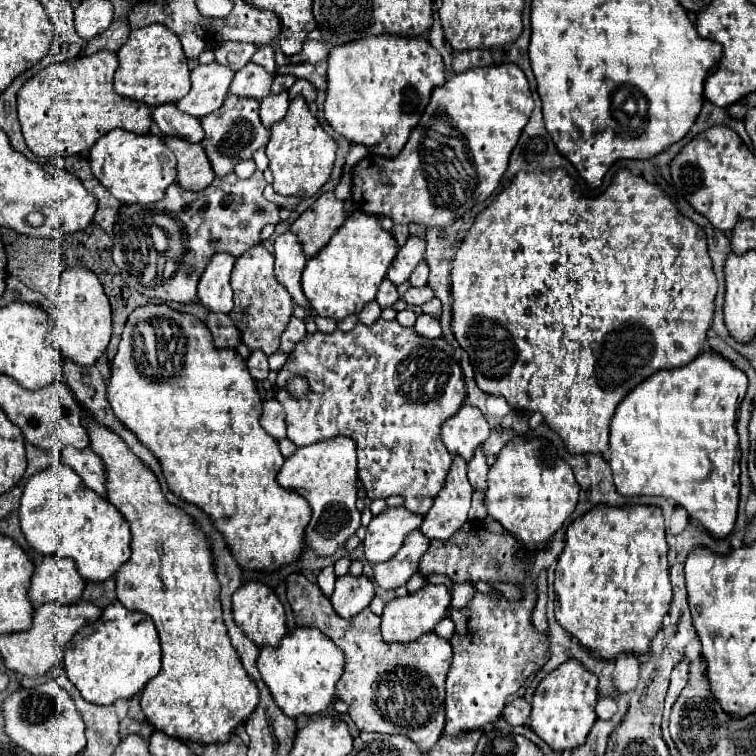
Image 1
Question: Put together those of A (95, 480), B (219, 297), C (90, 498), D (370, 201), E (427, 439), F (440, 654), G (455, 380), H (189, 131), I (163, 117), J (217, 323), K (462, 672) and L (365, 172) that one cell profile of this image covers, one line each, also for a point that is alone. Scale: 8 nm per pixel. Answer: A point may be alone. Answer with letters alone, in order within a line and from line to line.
A
B
C
D L
E G
F
H I
J
K

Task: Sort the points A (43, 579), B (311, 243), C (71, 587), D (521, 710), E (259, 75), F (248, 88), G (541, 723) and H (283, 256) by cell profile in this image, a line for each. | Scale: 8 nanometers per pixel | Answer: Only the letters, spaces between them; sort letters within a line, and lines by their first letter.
A C
B
D
E F
G
H

